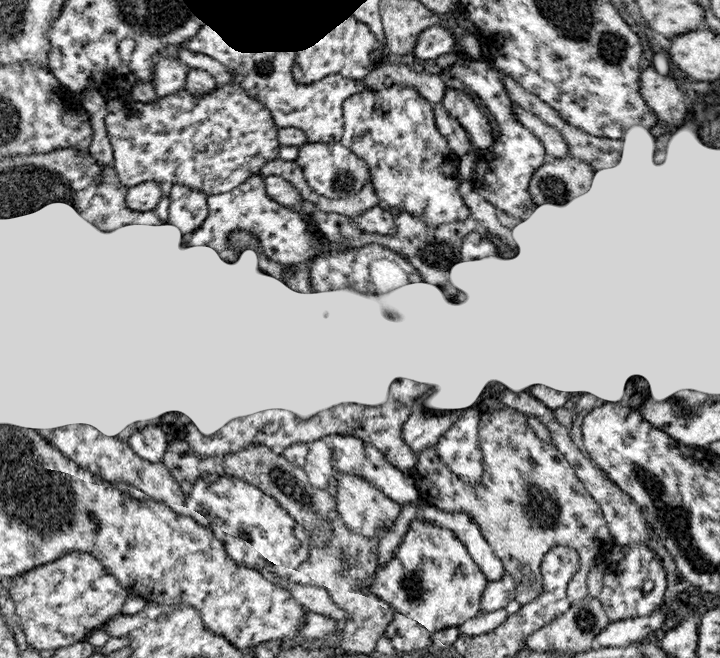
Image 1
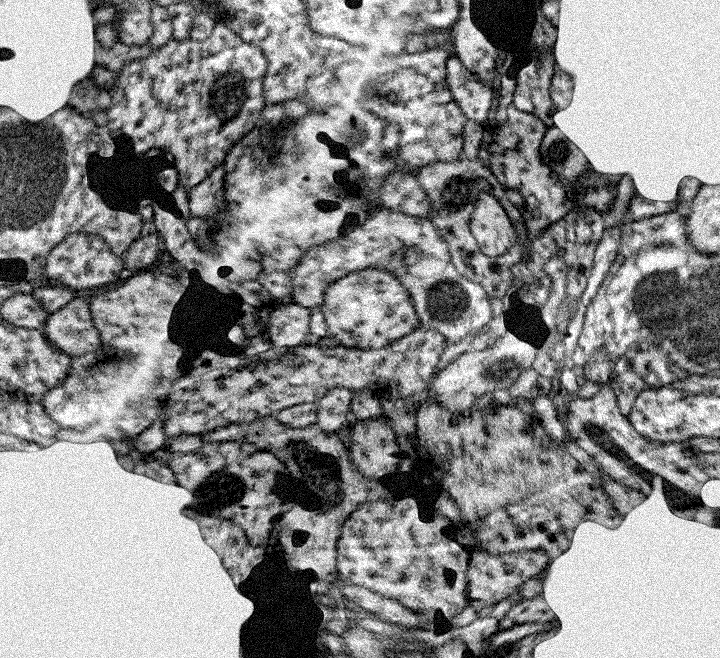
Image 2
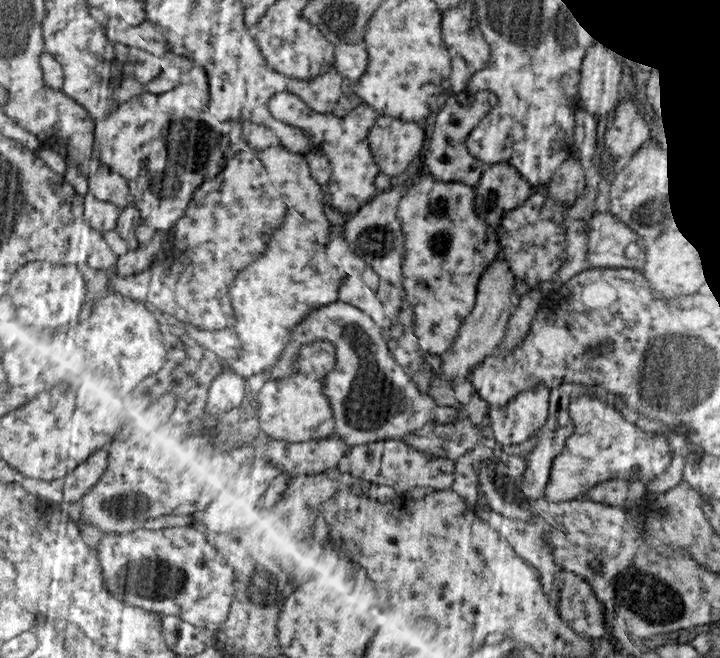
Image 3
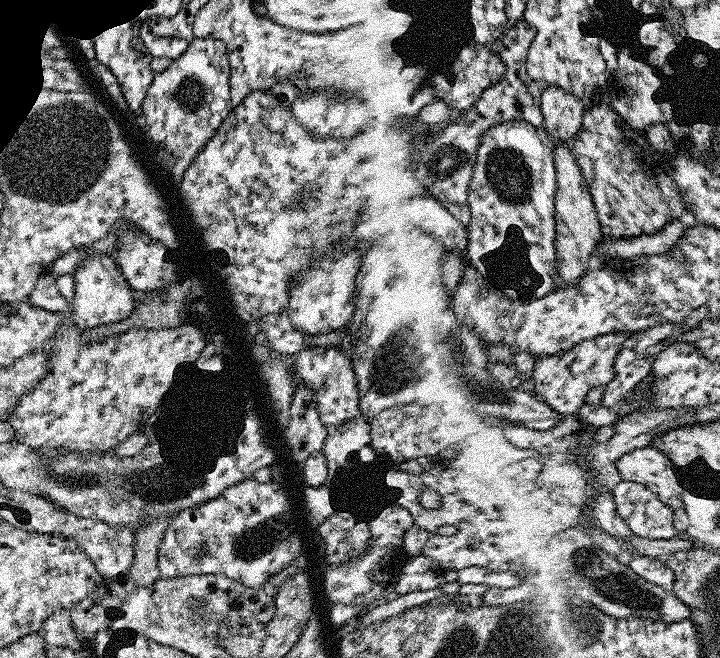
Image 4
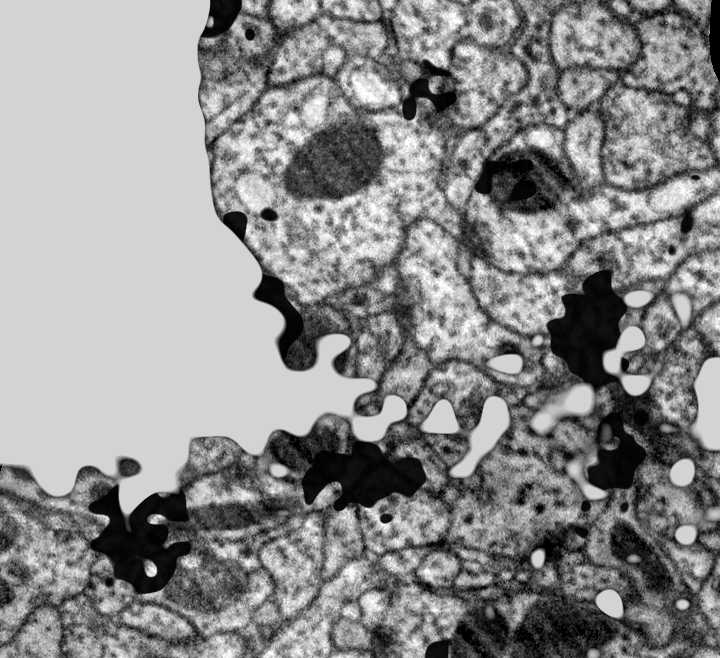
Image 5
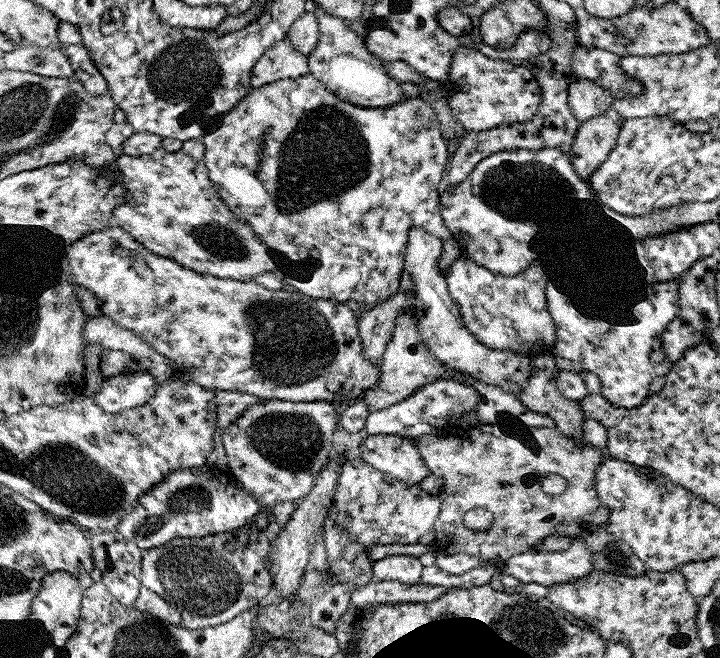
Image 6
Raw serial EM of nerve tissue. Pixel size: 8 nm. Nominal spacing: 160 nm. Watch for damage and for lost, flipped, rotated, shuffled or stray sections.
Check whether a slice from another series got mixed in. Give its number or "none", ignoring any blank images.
none

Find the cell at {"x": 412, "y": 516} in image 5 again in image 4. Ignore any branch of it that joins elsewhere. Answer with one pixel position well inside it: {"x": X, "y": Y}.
{"x": 346, "y": 531}

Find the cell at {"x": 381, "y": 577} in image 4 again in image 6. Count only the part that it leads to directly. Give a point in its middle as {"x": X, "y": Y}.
{"x": 397, "y": 455}

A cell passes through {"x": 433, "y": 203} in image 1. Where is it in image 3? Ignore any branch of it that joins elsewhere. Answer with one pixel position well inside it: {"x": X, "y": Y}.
{"x": 344, "y": 142}

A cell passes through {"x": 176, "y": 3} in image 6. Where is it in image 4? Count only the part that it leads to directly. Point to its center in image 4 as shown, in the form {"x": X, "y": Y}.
{"x": 159, "y": 48}

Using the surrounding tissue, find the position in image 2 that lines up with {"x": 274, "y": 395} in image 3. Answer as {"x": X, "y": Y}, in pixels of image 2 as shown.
{"x": 339, "y": 313}

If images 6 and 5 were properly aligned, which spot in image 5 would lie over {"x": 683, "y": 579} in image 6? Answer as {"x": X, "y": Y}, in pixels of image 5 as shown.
{"x": 694, "y": 560}

